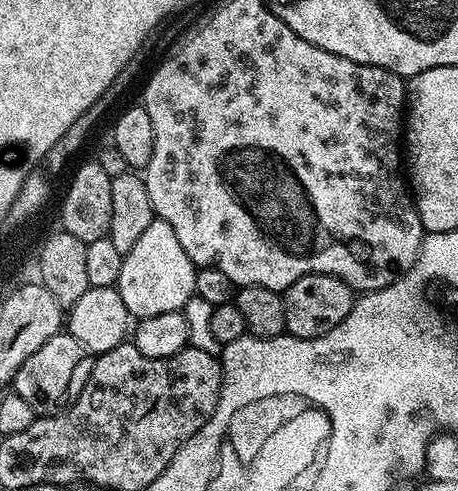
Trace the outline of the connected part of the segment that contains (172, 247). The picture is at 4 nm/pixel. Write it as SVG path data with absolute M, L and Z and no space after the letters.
M154 217L147 232L139 236L135 248L122 257L115 288L123 296L123 304L127 304L130 315L137 320L181 310L185 306L197 289L197 270L183 250L183 244L179 242L179 236L171 224Z

